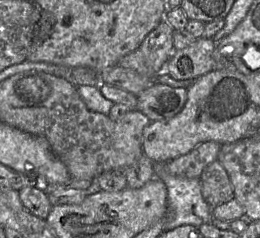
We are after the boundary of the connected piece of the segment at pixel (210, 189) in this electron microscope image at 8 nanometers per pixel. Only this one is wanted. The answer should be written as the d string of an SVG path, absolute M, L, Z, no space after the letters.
M216 159L201 173L201 192L213 208L234 198L234 188L223 165Z

